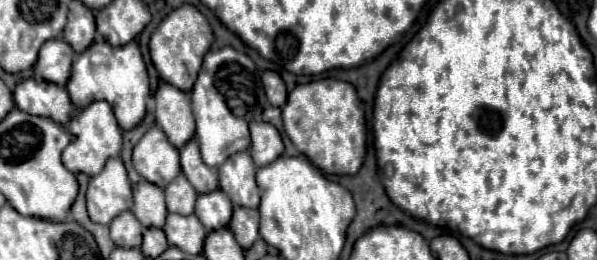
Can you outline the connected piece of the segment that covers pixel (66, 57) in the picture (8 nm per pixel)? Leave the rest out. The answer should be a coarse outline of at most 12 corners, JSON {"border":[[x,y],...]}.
{"border":[[64,39],[46,41],[34,77],[64,87],[76,53]]}

